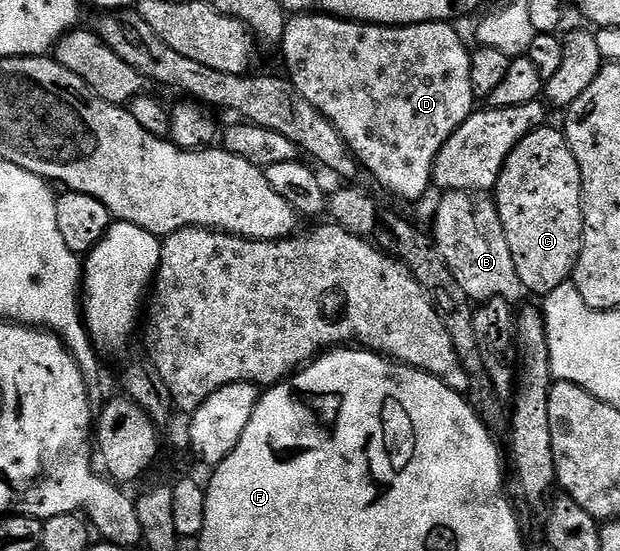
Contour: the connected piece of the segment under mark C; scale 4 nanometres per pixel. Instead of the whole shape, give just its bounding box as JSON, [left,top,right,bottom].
[496,128,582,296]

